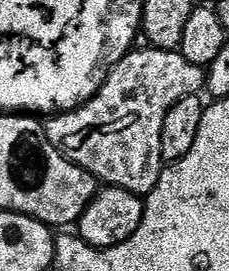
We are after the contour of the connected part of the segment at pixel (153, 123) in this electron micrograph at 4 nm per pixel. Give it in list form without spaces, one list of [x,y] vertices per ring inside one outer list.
[[[160,48],[130,51],[114,68],[106,73],[102,88],[85,104],[72,108],[69,112],[55,114],[46,121],[45,127],[49,142],[57,146],[62,156],[81,166],[86,172],[92,172],[96,180],[107,186],[124,188],[146,197],[157,186],[159,176],[165,167],[161,154],[161,126],[165,126],[165,114],[181,102],[181,98],[189,98],[202,93],[205,88],[205,69],[189,62],[177,50],[161,50]]]

